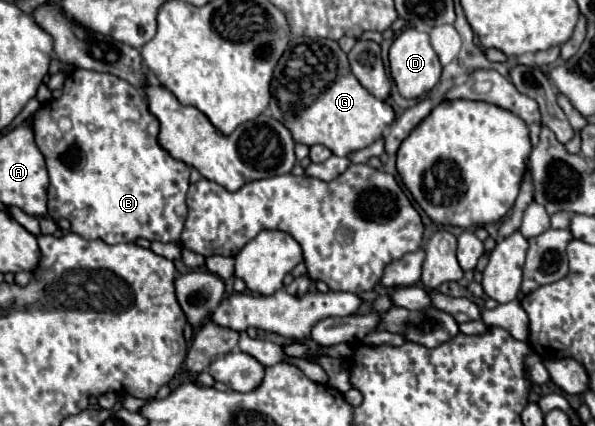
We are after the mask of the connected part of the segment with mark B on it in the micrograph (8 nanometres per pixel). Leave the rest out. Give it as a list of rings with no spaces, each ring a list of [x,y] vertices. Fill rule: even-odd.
[[[75,69],[65,85],[63,85],[63,95],[59,99],[53,99],[45,105],[39,107],[39,111],[35,113],[35,141],[39,151],[43,153],[45,161],[47,161],[47,171],[49,171],[49,215],[57,221],[61,217],[71,221],[71,231],[79,233],[83,239],[95,241],[95,239],[103,239],[105,243],[125,243],[125,241],[135,241],[139,237],[149,239],[149,241],[161,241],[161,243],[181,243],[181,231],[187,219],[187,205],[185,205],[185,197],[187,197],[187,189],[189,189],[189,167],[177,159],[173,159],[167,151],[163,151],[157,143],[157,133],[159,133],[159,123],[157,119],[149,113],[147,109],[147,101],[143,97],[143,93],[129,85],[127,81],[109,75],[109,73],[97,73],[97,71],[87,71],[87,69]],[[61,117],[69,117],[71,119],[71,129],[69,131],[61,131],[59,129],[59,119]]]

